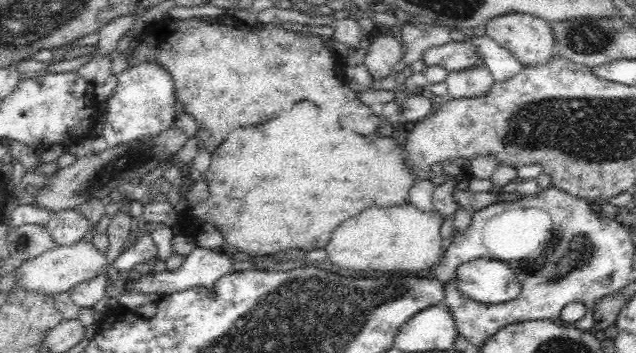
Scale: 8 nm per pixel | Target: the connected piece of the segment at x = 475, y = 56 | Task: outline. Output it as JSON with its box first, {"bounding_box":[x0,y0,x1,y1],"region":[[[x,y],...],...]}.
{"bounding_box":[421,39,484,73],"region":[[[466,39],[463,42],[450,41],[428,48],[421,58],[427,66],[444,66],[448,73],[484,67],[482,56]]]}

